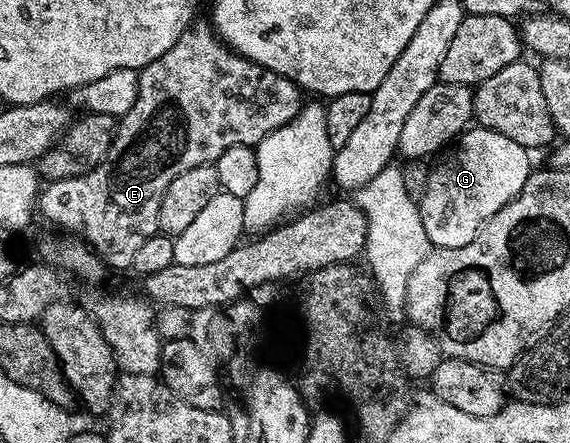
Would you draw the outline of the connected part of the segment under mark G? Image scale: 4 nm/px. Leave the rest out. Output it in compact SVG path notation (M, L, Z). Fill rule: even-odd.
M478 124L464 130L454 145L438 159L440 162L430 167L431 175L425 196L418 203L421 223L424 224L432 247L441 250L461 248L472 242L479 235L479 229L497 212L501 212L505 204L512 202L521 192L521 188L525 188L528 176L533 173L530 157L532 155L526 146L517 144L517 140L509 140L509 136L501 136L501 132L493 132Z

